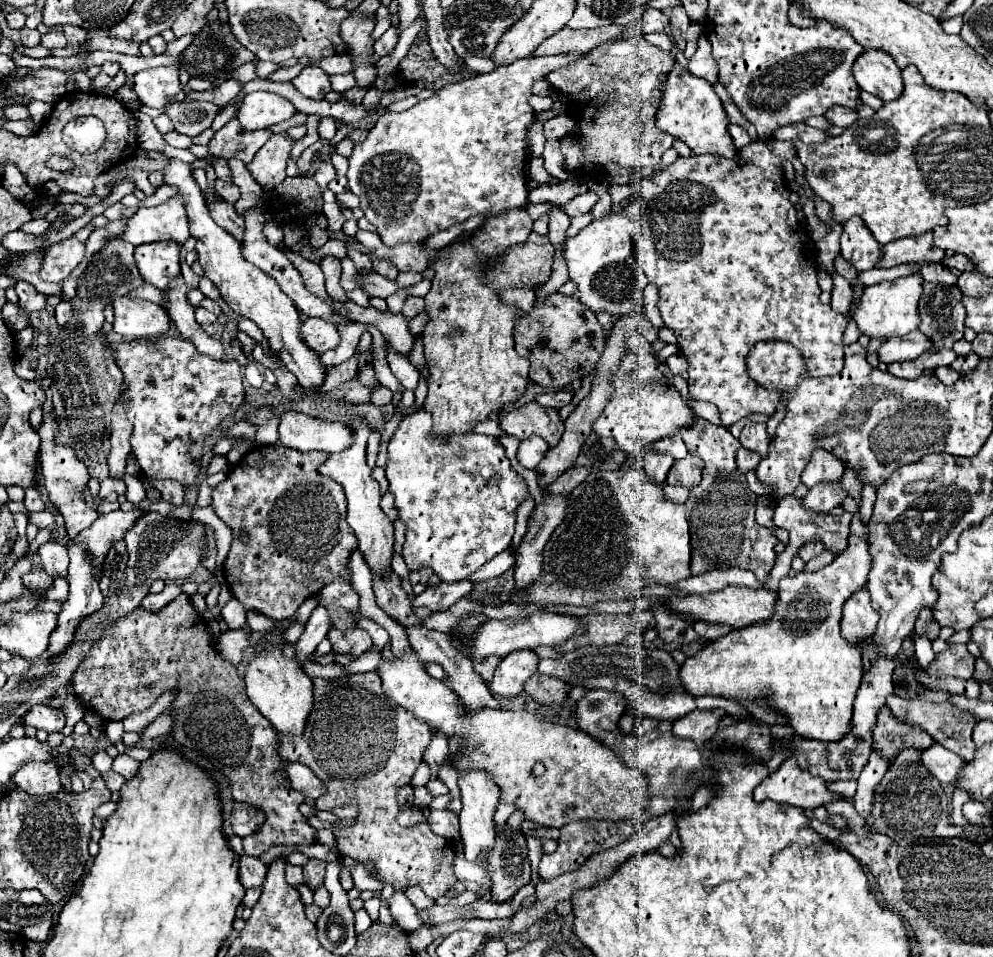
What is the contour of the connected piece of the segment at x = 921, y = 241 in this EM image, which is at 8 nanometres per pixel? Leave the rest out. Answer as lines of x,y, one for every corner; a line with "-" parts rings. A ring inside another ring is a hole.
924,233
884,245
878,267
896,267
902,263
940,263
942,259
944,251
934,245
932,233

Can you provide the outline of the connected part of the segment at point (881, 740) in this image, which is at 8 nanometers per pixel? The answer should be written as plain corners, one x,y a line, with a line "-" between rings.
886,707
880,709
880,719
874,729
874,747
878,747
884,753
884,757
888,757
890,761
894,761
898,751
904,747
916,745
916,747
926,749
934,743
934,739
924,729
906,725
906,723
898,723
894,717
884,717
882,715
884,711
890,715

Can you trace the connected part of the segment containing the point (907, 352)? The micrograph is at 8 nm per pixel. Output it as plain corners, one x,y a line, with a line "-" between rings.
916,329
908,335
902,337
890,337
882,343
878,357
880,363
892,363
892,361
906,361
906,359
916,359
918,355
922,355
924,351
928,351
928,341
926,337

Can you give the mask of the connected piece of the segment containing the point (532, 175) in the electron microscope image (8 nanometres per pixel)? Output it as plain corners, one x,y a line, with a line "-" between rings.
542,156
530,159
526,173
528,173
529,179
536,179
536,181
540,181
540,184
547,184
552,178
544,168

